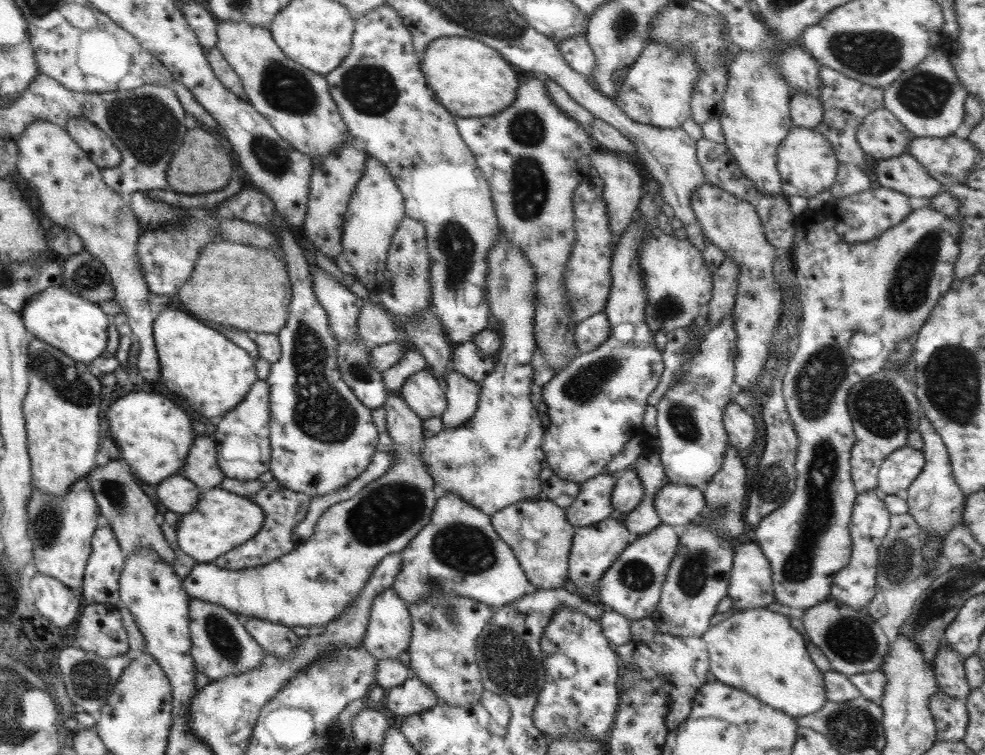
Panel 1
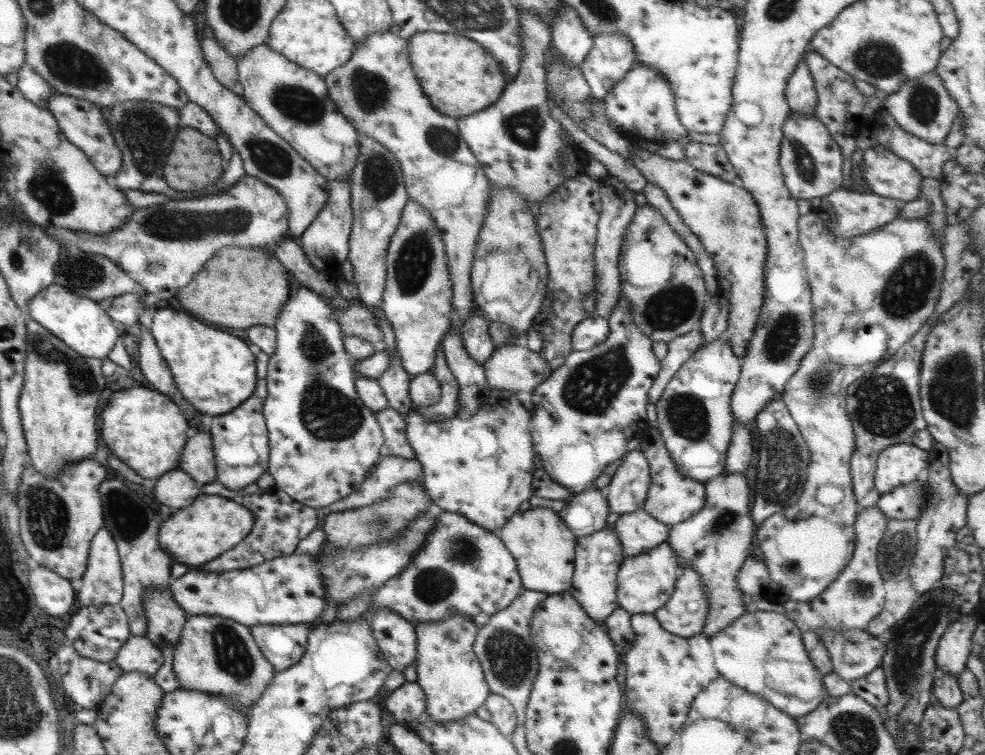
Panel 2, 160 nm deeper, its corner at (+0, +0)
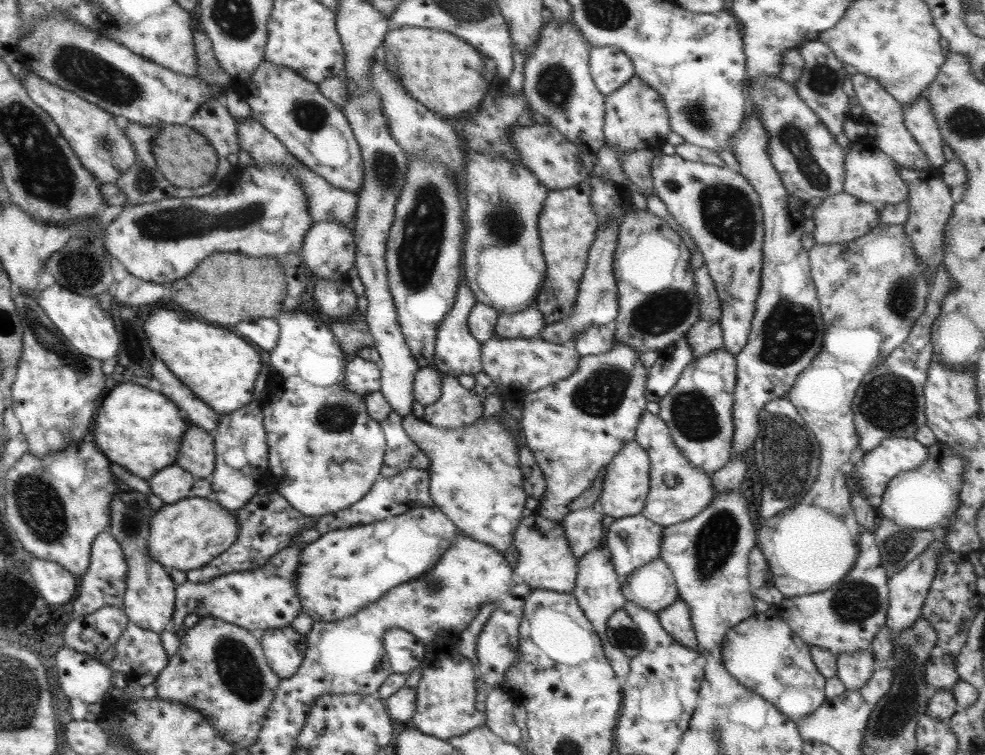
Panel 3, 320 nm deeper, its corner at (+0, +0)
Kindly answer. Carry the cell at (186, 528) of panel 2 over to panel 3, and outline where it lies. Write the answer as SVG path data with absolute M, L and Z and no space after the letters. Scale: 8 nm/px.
M188 497L172 504L165 503L154 518L149 519L148 554L162 566L194 570L228 550L238 538L238 529L234 511L209 498Z

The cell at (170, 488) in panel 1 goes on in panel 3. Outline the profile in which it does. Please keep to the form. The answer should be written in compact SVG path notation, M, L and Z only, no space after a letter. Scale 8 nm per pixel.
M176 464L165 466L148 479L150 493L172 504L188 498L192 492L195 477Z

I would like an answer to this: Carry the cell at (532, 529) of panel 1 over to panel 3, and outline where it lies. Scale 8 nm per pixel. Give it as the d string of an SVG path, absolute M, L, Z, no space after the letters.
M536 511L524 517L514 533L513 548L518 553L514 572L519 581L532 589L546 589L570 594L577 585L579 562L571 546L567 543L564 527L560 522L552 522Z

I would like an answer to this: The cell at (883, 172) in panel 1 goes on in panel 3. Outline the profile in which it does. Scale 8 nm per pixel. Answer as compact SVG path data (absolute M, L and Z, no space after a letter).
M870 133L859 139L858 145L852 145L846 150L845 181L843 191L864 202L884 202L898 204L907 200L908 184L899 175L898 164L888 155L878 150Z

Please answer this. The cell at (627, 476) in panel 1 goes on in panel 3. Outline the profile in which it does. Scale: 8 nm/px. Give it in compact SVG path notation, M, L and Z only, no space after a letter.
M635 440L627 442L607 464L602 494L598 500L604 516L624 518L641 514L649 494L649 456Z

